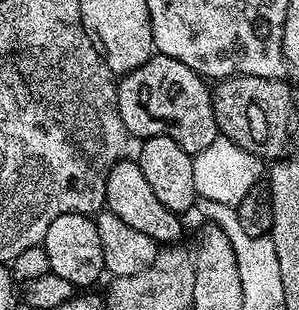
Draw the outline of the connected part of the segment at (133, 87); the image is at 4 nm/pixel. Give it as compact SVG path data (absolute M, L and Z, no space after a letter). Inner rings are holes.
M153 52L142 67L119 78L116 94L122 123L133 138L169 137L182 151L195 155L206 151L218 136L209 82L186 63L170 59L170 55Z

